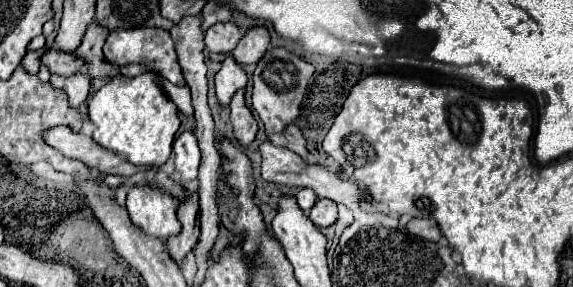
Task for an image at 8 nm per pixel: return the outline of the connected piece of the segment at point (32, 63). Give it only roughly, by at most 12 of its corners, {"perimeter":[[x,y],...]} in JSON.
{"perimeter":[[47,47],[29,51],[23,57],[23,67],[29,73],[39,71],[39,59]]}

